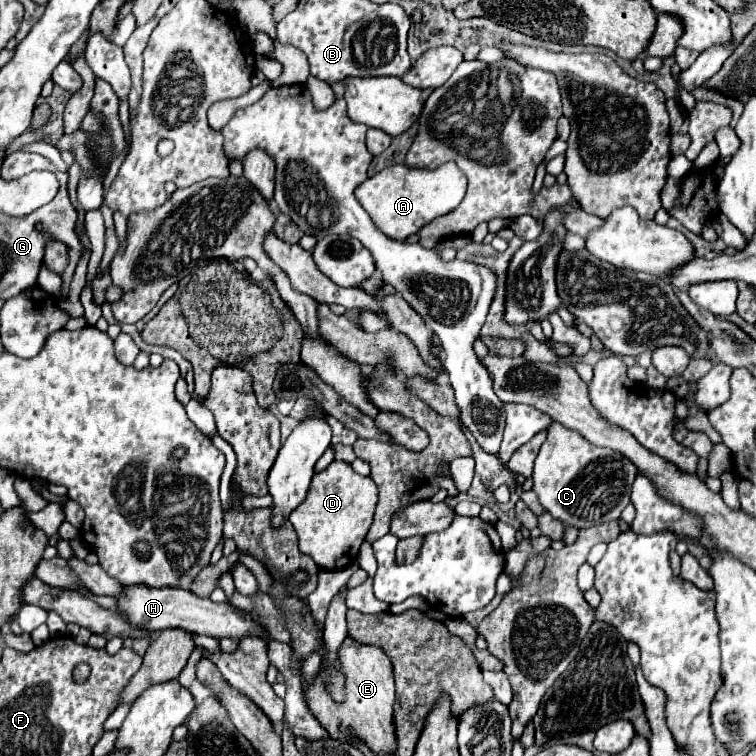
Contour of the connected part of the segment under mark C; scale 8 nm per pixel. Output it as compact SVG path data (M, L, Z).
M551 422L547 428L547 440L543 442L537 460L535 460L535 470L533 470L533 490L539 496L539 502L545 510L551 512L555 520L561 520L567 526L575 528L585 528L585 526L595 526L601 522L611 522L619 520L621 510L629 504L629 490L631 484L637 476L635 466L621 454L605 448L597 448L589 444L581 434L575 434L573 430Z

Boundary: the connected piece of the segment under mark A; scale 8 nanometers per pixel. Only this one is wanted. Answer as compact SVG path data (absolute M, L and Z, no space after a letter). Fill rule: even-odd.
M447 162L437 170L423 170L423 168L409 168L405 164L395 164L383 168L381 172L367 178L357 190L355 196L385 236L391 240L405 240L411 234L417 234L421 226L435 220L441 214L457 208L461 198L467 190L467 178L461 174L455 162Z

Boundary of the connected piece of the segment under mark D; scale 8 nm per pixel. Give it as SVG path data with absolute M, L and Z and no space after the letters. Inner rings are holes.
M335 460L327 470L313 476L305 500L291 512L289 520L299 536L299 550L325 570L345 568L355 562L361 542L373 522L377 506L377 484L357 474L351 464Z

